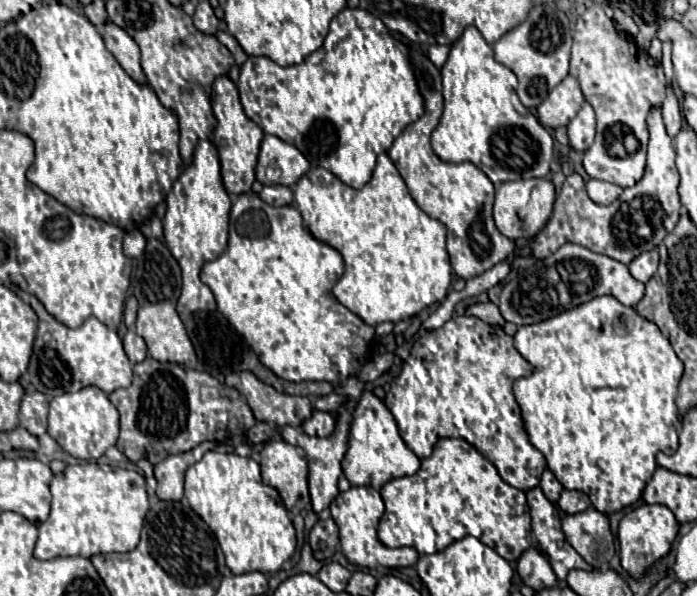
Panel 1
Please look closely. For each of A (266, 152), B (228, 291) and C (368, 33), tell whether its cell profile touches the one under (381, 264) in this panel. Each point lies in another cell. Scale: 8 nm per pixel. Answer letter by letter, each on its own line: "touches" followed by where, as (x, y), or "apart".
A: touches (301, 177)
B: touches (343, 271)
C: touches (343, 181)

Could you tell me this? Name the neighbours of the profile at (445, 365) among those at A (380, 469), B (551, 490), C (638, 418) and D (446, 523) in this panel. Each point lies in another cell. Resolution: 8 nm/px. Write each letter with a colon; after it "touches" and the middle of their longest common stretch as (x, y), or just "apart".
A: touches (399, 431)
B: touches (540, 476)
C: touches (519, 405)
D: touches (481, 454)

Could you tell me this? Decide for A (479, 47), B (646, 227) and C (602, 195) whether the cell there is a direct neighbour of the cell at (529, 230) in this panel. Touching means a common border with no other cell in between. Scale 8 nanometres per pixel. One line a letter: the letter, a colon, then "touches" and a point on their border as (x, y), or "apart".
A: touches (522, 178)
B: touches (548, 218)
C: apart

